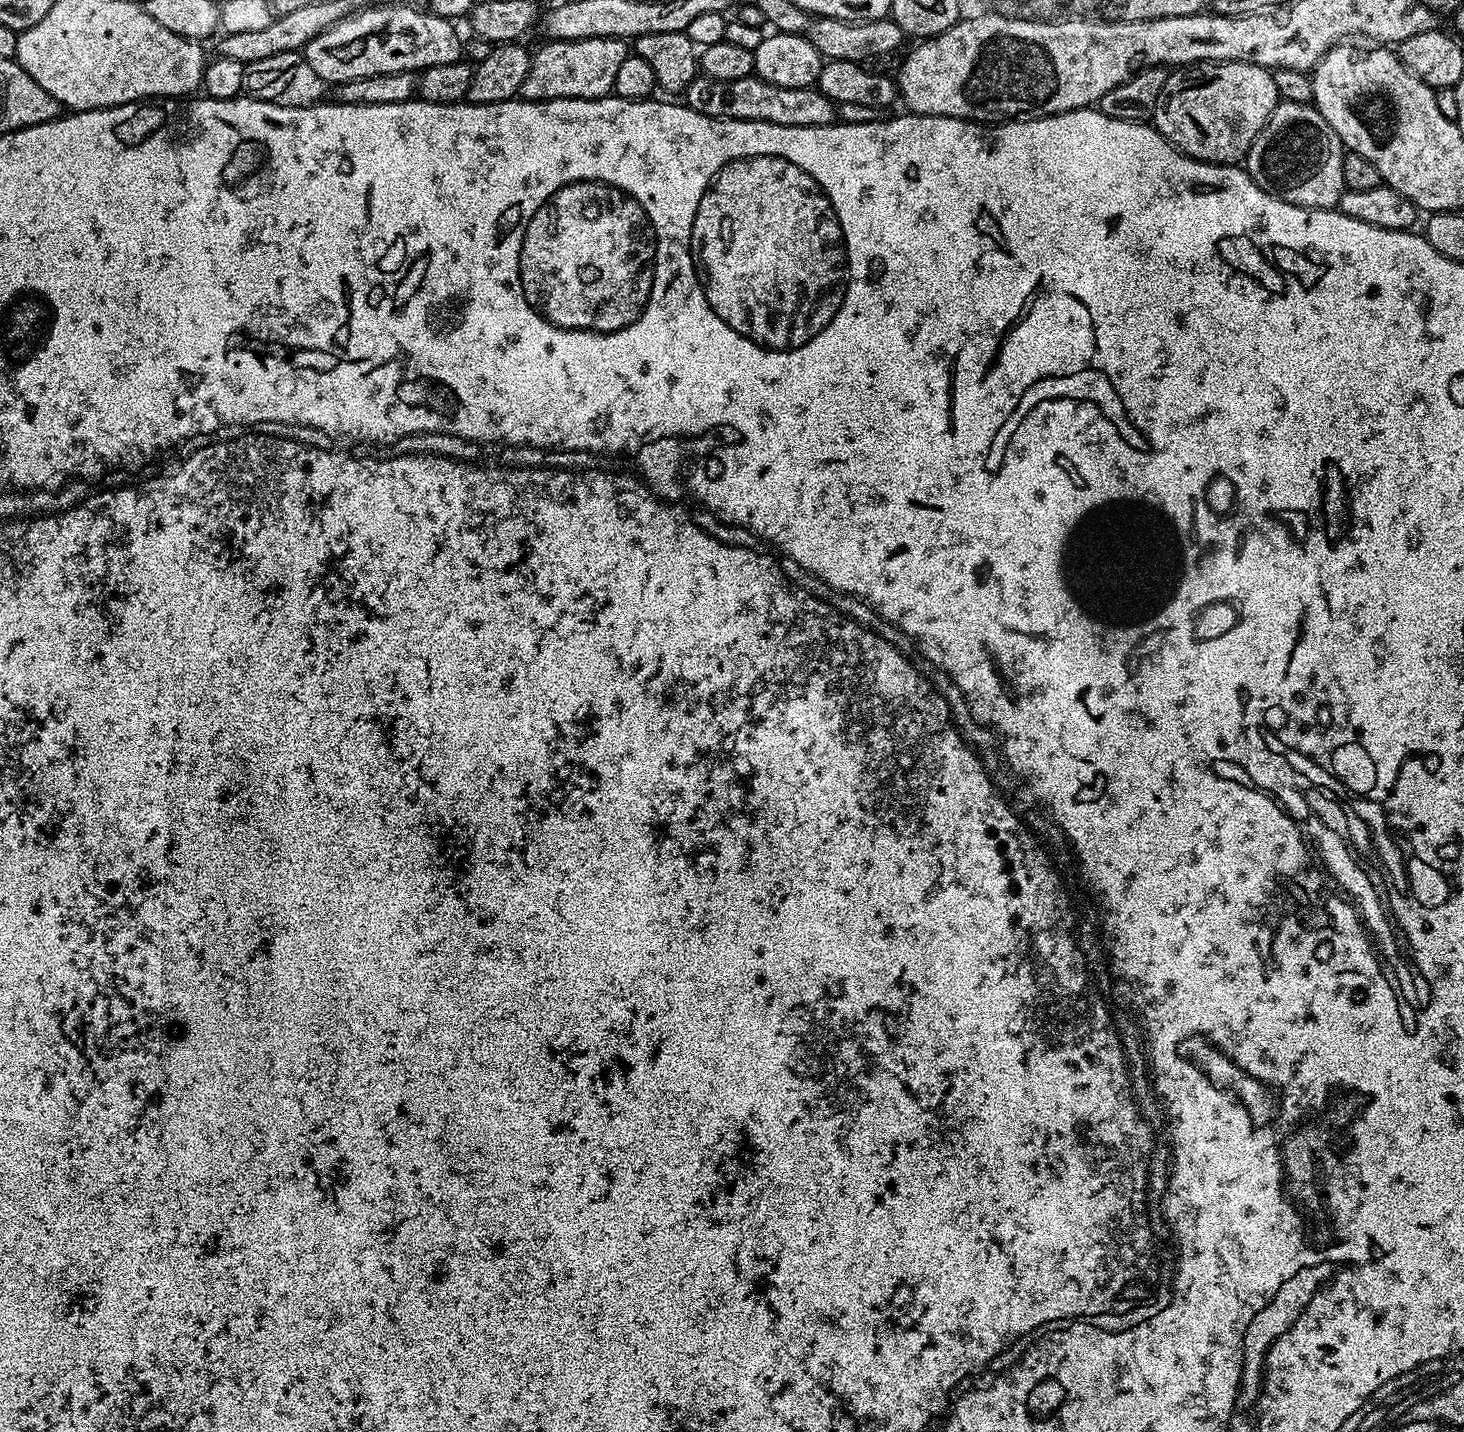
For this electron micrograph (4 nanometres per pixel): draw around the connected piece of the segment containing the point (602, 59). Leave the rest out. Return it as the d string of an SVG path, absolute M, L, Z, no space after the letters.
M614 38L544 42L537 52L531 53L530 70L520 86L519 95L525 100L600 100L612 92L614 78L618 75L622 62L626 62L628 55L630 55L629 45L625 41Z

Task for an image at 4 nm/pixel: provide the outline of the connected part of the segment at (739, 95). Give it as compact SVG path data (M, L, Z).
M703 74L697 75L682 93L683 103L698 114L715 116L722 120L753 120L770 122L778 126L814 126L821 128L833 123L838 116L837 105L821 94L819 87L791 88L774 86L753 74L746 78L722 82L711 80Z

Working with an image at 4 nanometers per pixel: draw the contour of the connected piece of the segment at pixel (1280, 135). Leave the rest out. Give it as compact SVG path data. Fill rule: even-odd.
M1286 99L1277 104L1268 122L1254 138L1246 157L1246 171L1252 181L1294 206L1335 209L1346 190L1342 178L1346 149L1334 126L1311 103Z

